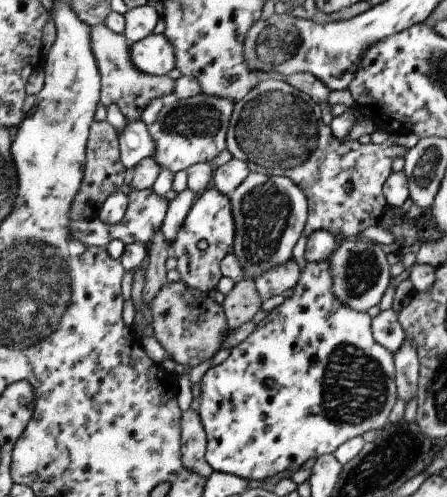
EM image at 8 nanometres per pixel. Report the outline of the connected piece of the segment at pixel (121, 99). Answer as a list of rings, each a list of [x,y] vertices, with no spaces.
[[[103,23],[90,26],[89,30],[90,49],[100,76],[99,102],[103,106],[115,104],[121,114],[132,121],[140,118],[140,112],[151,99],[172,92],[174,80],[166,75],[146,75],[132,66],[129,43],[122,34],[111,32]]]

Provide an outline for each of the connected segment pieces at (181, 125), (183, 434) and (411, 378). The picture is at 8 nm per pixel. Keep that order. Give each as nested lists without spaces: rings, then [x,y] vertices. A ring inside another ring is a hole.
[[[198,93],[186,99],[175,99],[158,112],[157,118],[147,125],[147,132],[154,144],[150,156],[160,168],[176,173],[195,163],[210,163],[226,148],[226,130],[233,103],[229,99],[218,99]]]
[[[187,409],[180,414],[180,459],[183,466],[207,478],[211,467],[205,462],[206,436],[198,411]]]
[[[403,341],[393,352],[394,383],[397,399],[406,403],[416,397],[418,383],[418,358],[414,345]]]

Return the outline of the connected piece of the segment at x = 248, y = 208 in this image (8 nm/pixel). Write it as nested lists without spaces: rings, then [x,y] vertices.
[[[249,172],[229,194],[230,207],[234,222],[234,241],[232,252],[242,266],[244,274],[242,278],[249,277],[255,280],[269,268],[282,265],[287,259],[291,259],[291,248],[295,246],[297,238],[302,234],[306,221],[306,198],[300,188],[295,186],[288,177],[264,176],[261,173]]]

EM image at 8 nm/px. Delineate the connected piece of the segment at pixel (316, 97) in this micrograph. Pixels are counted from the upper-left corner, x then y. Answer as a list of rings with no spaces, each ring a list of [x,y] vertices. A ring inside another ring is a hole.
[[[296,72],[294,75],[284,77],[286,83],[299,92],[304,92],[309,99],[314,100],[320,106],[320,119],[324,125],[330,124],[330,106],[326,103],[328,92],[330,91],[322,82],[311,76],[311,73]]]

